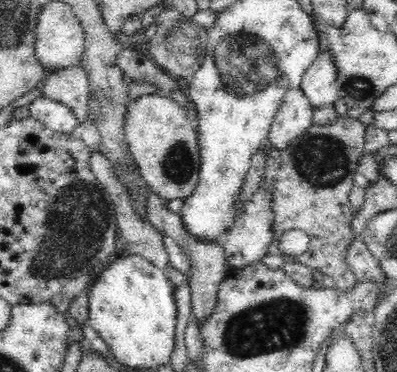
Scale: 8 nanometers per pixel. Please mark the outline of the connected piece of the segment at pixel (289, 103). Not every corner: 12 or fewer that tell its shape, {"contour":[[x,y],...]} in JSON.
{"contour":[[289,91],[266,138],[282,153],[313,125],[312,104]]}

